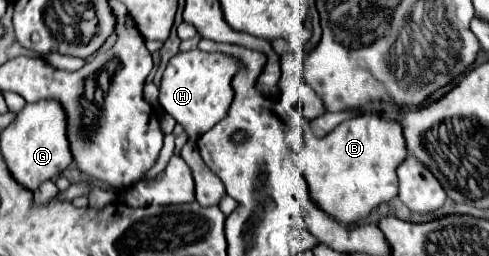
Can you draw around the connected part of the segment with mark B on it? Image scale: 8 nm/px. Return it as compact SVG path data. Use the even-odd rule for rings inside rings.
M364 111L362 115L340 123L326 137L314 137L308 129L304 143L296 155L310 195L320 209L340 223L352 225L368 217L380 203L388 203L398 195L396 169L406 159L408 151L402 137L402 125L396 119L386 119L382 111Z

